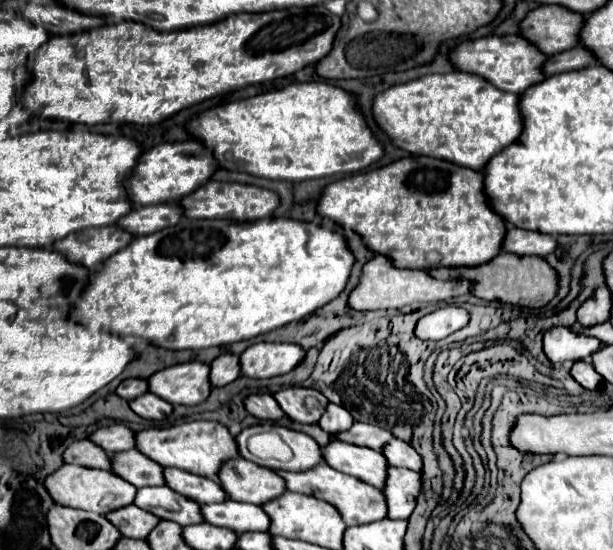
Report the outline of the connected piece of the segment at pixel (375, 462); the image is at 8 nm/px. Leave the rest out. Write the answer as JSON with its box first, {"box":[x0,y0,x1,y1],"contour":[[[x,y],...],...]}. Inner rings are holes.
{"box":[321,440,387,488],"contour":[[[329,440],[329,444],[321,448],[321,454],[331,468],[343,474],[363,480],[365,484],[373,484],[375,488],[381,488],[381,484],[385,484],[387,460],[381,456],[381,452],[339,440]]]}

